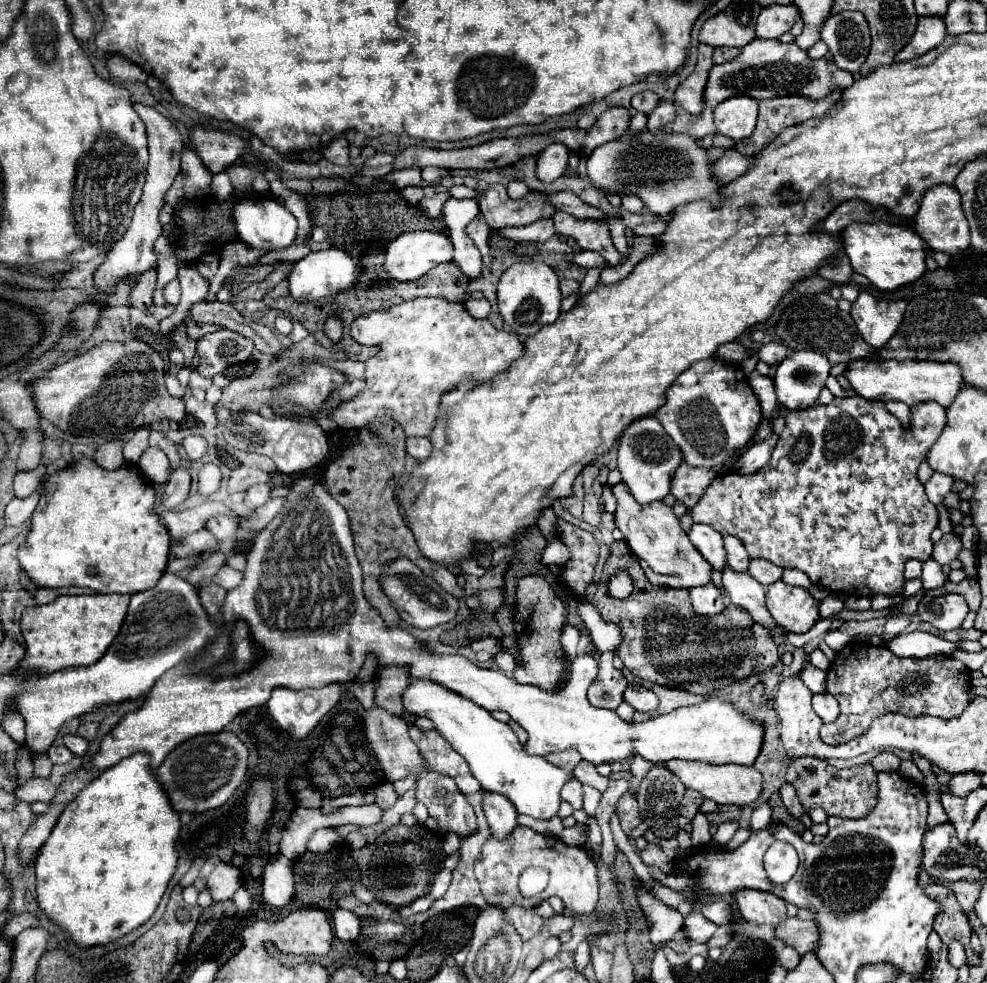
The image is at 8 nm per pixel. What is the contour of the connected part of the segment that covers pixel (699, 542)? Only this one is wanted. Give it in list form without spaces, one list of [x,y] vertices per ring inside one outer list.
[[[695,523],[693,529],[689,531],[689,539],[703,555],[703,559],[711,565],[713,571],[721,571],[727,567],[727,555],[725,555],[721,533],[713,531],[709,525]]]

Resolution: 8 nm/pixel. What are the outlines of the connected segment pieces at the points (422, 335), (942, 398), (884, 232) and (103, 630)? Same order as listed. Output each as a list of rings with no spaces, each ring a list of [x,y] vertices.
[[[441,297],[411,299],[403,301],[401,305],[397,303],[389,309],[361,315],[351,323],[351,337],[361,345],[379,347],[379,353],[365,363],[365,389],[353,399],[333,407],[331,421],[341,429],[359,429],[369,419],[383,417],[383,409],[387,409],[391,417],[395,417],[403,425],[407,437],[427,437],[431,433],[437,419],[439,399],[447,389],[453,389],[453,385],[463,379],[475,379],[479,383],[489,381],[501,371],[507,371],[509,365],[523,355],[523,343],[517,339],[515,333],[497,331],[487,319],[471,317],[463,303],[445,301]]]
[[[853,361],[845,373],[855,393],[873,401],[903,401],[909,407],[921,405],[925,401],[935,401],[943,407],[949,407],[963,387],[961,369],[953,363],[937,363],[937,361]]]
[[[887,221],[875,223],[851,223],[843,231],[845,253],[851,259],[853,271],[865,275],[877,289],[895,291],[903,285],[915,283],[927,271],[925,245],[915,229],[901,229],[901,225],[889,225]]]
[[[61,595],[49,605],[25,609],[21,633],[27,645],[19,673],[55,673],[67,667],[85,667],[97,663],[125,619],[129,595]]]

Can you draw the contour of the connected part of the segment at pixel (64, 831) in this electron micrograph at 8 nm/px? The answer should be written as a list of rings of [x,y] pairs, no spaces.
[[[135,753],[91,781],[61,813],[49,839],[35,859],[37,905],[57,923],[75,945],[89,949],[109,945],[139,929],[155,913],[169,879],[177,867],[175,841],[179,837],[179,815],[173,813],[157,777],[149,771],[147,753]]]

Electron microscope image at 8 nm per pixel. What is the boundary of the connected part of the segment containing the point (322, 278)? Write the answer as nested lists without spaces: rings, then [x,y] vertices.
[[[331,247],[325,251],[315,251],[303,257],[293,265],[293,271],[289,273],[289,291],[293,299],[297,301],[315,301],[315,299],[325,299],[325,297],[335,297],[339,291],[347,289],[353,285],[353,281],[359,277],[359,267],[355,265],[353,257],[341,249],[341,247]]]

